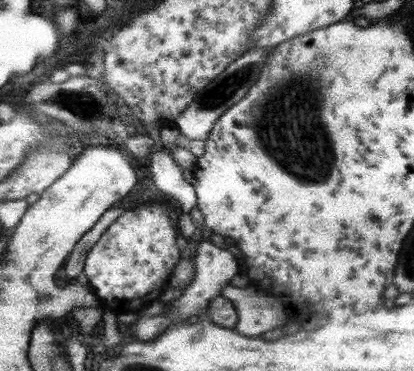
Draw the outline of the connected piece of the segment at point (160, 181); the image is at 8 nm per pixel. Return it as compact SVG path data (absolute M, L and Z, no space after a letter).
M172 143L162 151L151 152L150 173L159 191L170 195L181 205L178 212L189 214L197 206L197 193L194 186L184 180L183 169L172 158L172 151L176 147L178 146Z

